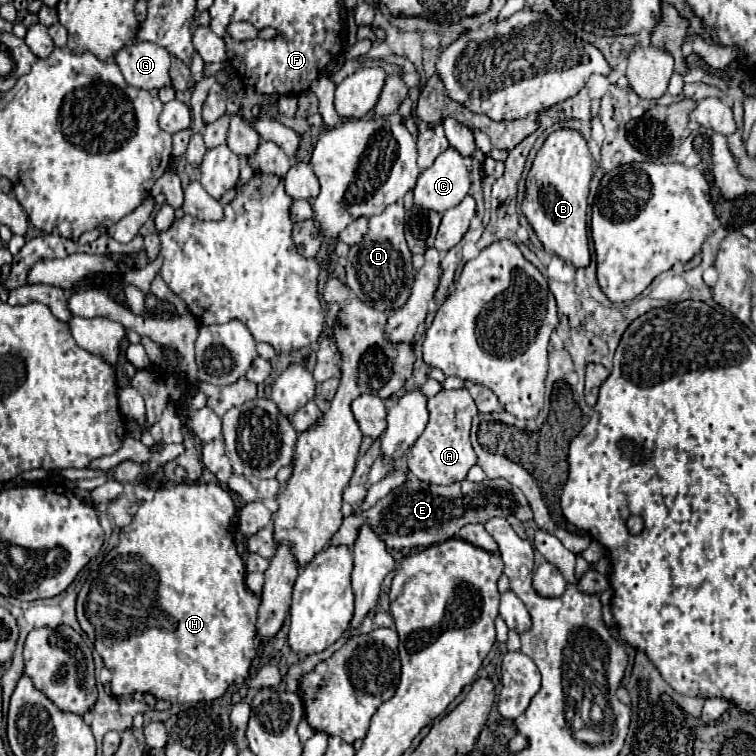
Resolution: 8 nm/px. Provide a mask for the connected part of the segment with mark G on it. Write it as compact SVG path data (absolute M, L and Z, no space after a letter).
M138 41L136 45L122 49L116 55L116 63L126 83L138 89L150 91L172 85L172 79L168 75L170 53L154 43Z

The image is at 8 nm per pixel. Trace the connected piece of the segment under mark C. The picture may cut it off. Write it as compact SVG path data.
M446 149L432 167L420 173L414 187L414 203L444 213L456 207L470 189L470 171L456 149Z

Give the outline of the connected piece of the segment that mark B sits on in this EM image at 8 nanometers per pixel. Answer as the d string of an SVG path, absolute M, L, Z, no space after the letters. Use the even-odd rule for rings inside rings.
M558 129L548 135L540 147L532 169L526 177L526 195L522 201L522 213L528 223L534 227L542 245L572 263L576 269L582 269L590 263L588 247L588 229L586 229L586 199L588 185L592 179L594 159L586 139L574 129Z

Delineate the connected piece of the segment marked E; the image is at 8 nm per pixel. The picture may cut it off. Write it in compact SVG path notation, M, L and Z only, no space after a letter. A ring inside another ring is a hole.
M412 477L404 485L390 491L390 495L380 499L372 509L360 515L344 517L342 527L332 537L332 545L342 543L352 547L358 527L362 523L368 523L386 541L390 549L428 547L456 537L456 533L468 523L486 523L492 517L506 519L508 515L514 515L520 521L532 519L532 509L528 505L528 499L522 495L518 487L510 485L506 479L486 479L482 483L470 483L464 479L460 483L438 487L438 485L422 483L420 479Z

